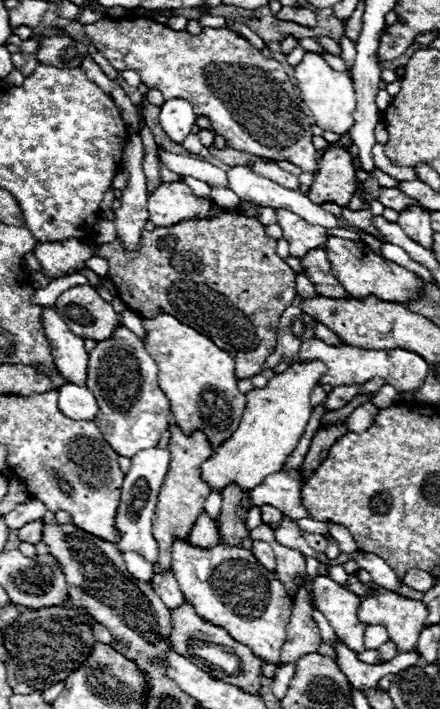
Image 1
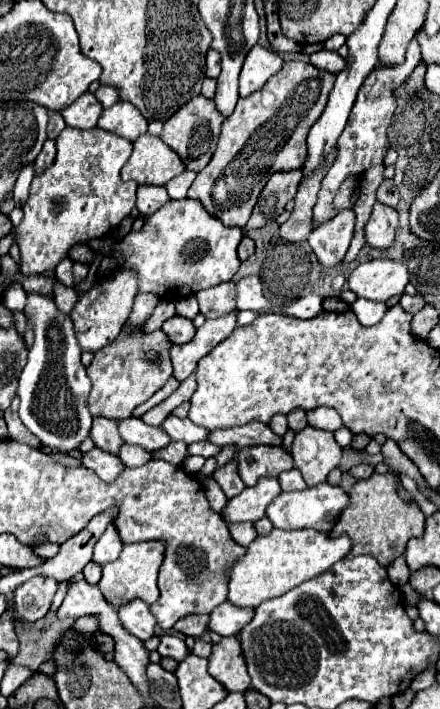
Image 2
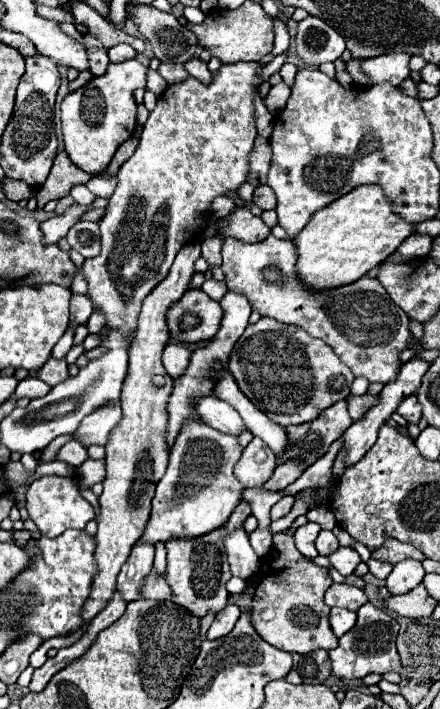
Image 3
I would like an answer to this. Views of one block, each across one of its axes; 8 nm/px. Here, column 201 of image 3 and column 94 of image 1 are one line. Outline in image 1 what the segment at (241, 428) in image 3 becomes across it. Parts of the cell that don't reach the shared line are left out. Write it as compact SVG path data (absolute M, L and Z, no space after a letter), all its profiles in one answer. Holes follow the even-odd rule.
M66 384L64 388L60 388L58 406L64 416L72 420L94 420L98 412L98 404L92 392L86 386L76 384Z

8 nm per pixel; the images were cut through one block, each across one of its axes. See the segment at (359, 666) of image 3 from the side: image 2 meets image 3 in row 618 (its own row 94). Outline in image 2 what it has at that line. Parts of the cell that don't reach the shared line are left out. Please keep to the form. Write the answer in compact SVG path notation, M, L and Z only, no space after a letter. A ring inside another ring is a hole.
M414 36L414 40L408 46L404 64L396 64L392 68L386 68L386 66L378 64L370 72L370 76L364 80L364 84L360 86L356 102L354 102L350 118L348 118L348 124L346 124L346 128L344 128L344 132L342 132L342 136L336 144L336 158L332 162L330 170L324 174L322 188L318 192L318 202L316 202L314 214L312 214L314 228L328 222L328 220L332 220L338 214L338 210L334 208L334 196L336 196L340 184L348 176L362 176L370 166L384 162L388 150L392 148L390 138L388 138L388 126L390 126L390 120L392 120L394 110L396 110L394 92L408 78L408 72L412 72L412 68L416 68L416 64L420 64L420 62L422 62L420 44L418 44L418 36Z

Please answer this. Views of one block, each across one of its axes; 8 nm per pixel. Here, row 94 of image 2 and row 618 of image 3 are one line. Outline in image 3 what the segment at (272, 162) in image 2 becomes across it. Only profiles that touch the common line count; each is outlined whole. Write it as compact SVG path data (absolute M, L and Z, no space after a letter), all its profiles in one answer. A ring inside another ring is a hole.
M288 532L272 534L272 550L262 556L260 570L248 580L242 594L230 594L228 602L242 608L240 612L252 612L252 626L260 632L262 640L268 644L306 654L312 650L332 650L338 638L330 630L330 608L324 604L324 588L332 584L328 568L316 566L306 556L302 556L294 546L294 536Z

